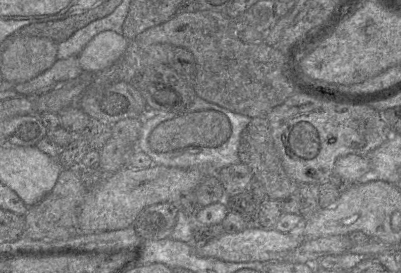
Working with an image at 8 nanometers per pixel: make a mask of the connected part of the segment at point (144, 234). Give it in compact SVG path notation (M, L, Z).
M164 202L145 207L134 221L134 228L143 240L169 238L176 224L177 209Z

